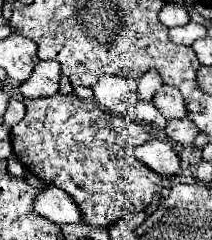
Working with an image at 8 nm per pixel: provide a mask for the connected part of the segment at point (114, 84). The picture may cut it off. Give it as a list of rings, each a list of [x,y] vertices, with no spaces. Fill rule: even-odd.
[[[104,75],[92,87],[100,107],[114,115],[124,115],[136,109],[138,103],[138,79],[122,75]]]

